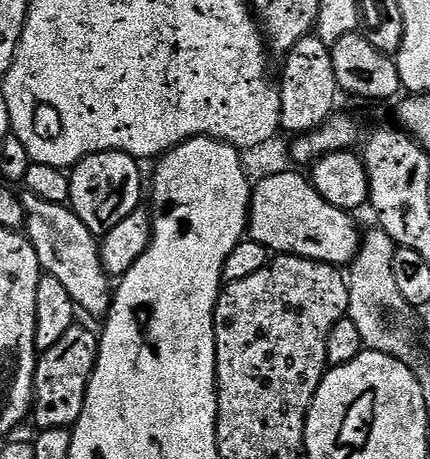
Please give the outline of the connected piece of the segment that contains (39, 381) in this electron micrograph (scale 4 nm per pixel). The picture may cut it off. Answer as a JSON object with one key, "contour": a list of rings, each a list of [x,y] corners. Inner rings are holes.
{"contour":[[[73,324],[54,344],[54,348],[46,348],[36,360],[34,384],[32,385],[31,421],[36,421],[37,431],[50,428],[63,430],[75,426],[78,416],[82,416],[82,404],[86,400],[86,388],[90,384],[90,376],[96,367],[100,339],[97,331],[87,330],[81,324]]]}

